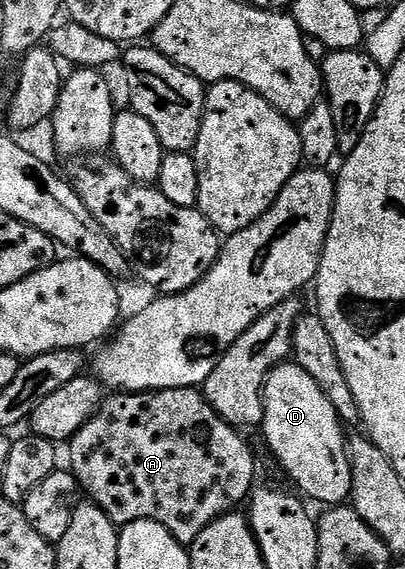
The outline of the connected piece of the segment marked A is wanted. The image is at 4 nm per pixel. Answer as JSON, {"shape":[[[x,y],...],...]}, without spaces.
{"shape":[[[177,388],[176,390],[149,390],[146,392],[115,392],[104,397],[99,410],[84,424],[74,436],[71,437],[69,449],[71,449],[71,463],[69,469],[74,478],[79,481],[80,491],[90,501],[94,502],[109,516],[109,520],[116,527],[128,526],[137,520],[153,520],[165,527],[171,535],[183,546],[190,547],[196,536],[213,520],[217,520],[223,514],[230,514],[239,505],[248,501],[249,495],[256,485],[255,479],[255,454],[251,446],[242,438],[236,427],[230,426],[219,413],[207,403],[207,397],[199,388]]]}

